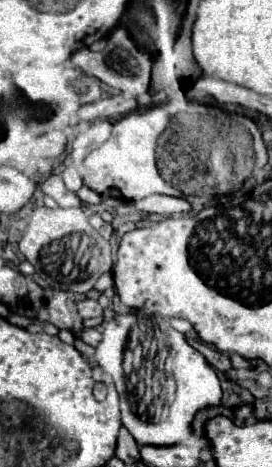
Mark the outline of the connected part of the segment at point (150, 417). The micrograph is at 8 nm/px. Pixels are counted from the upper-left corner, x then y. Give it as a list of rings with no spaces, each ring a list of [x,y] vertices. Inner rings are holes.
[[[117,314],[103,330],[103,340],[95,348],[95,362],[115,380],[121,396],[121,422],[133,438],[137,438],[139,446],[173,446],[189,438],[195,412],[205,406],[221,404],[223,392],[217,372],[193,346],[187,344],[181,332],[173,330],[169,322],[157,316]],[[167,372],[175,376],[177,398],[169,406],[169,416],[161,420]]]

